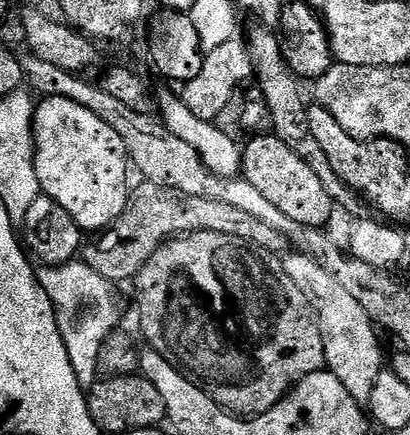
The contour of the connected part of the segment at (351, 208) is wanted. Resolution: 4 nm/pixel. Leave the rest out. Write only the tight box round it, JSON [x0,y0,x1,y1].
[247,26,364,216]

